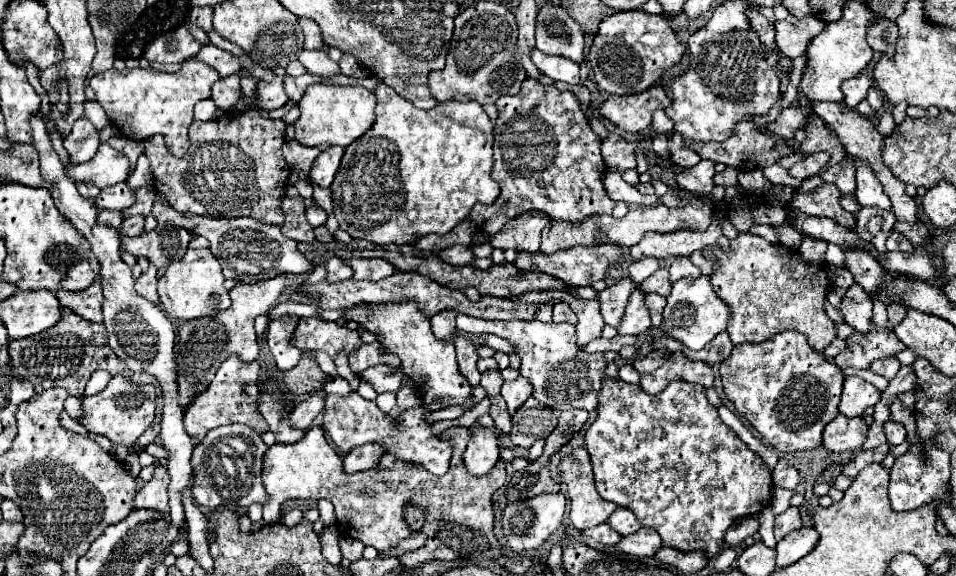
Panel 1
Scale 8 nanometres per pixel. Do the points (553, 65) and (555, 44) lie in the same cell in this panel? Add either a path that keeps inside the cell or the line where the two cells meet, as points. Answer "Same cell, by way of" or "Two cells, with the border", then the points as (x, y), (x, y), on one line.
Two cells, with the border (536, 47), (545, 54), (550, 54), (553, 56), (563, 57), (569, 60), (574, 60), (575, 62), (577, 62), (577, 64), (580, 64)

